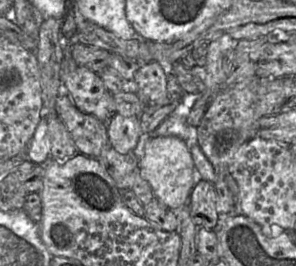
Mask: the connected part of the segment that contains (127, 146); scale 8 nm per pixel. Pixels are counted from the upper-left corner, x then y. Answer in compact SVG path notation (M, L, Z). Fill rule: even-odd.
M114 114L107 122L107 135L110 146L118 153L133 152L141 134L139 117L126 117Z

